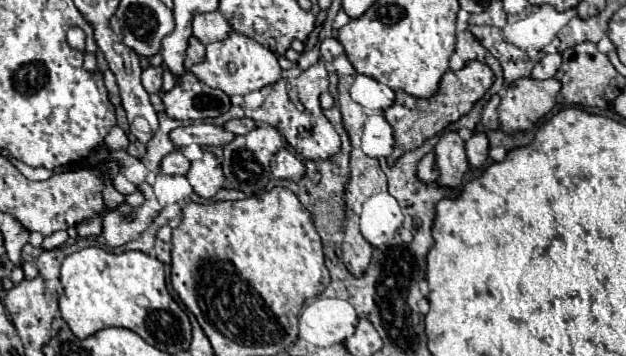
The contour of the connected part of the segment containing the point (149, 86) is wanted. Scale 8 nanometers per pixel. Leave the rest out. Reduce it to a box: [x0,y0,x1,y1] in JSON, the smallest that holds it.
[142,66,162,94]

